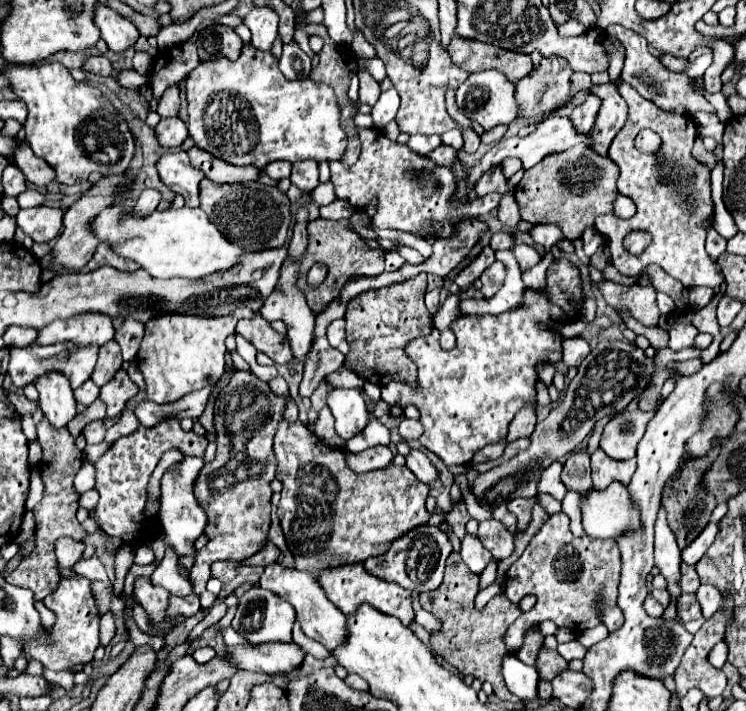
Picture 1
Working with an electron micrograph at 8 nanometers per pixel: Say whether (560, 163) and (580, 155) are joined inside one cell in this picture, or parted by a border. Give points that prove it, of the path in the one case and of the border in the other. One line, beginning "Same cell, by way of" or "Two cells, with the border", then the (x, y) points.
Same cell, by way of (569, 157)

